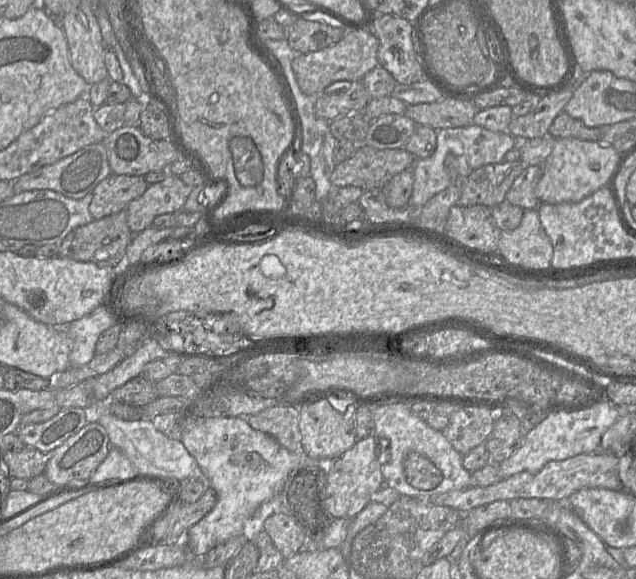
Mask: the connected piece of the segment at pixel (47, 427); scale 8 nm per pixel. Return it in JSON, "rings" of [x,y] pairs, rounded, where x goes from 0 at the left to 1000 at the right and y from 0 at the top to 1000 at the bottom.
{"rings":[[[112,703],[96,706],[71,729],[33,734],[27,748],[39,770],[82,781],[135,732],[132,705]]]}

